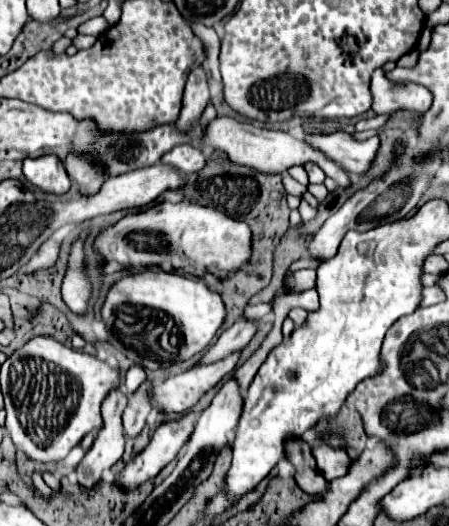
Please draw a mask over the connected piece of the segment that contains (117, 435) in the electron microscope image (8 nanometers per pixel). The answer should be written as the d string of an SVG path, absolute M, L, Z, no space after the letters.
M115 389L109 393L109 397L103 401L103 425L97 431L93 447L87 451L87 455L81 459L77 467L77 483L83 487L93 487L99 479L107 475L111 465L121 459L123 445L125 445L125 433L121 425L121 413L127 405L127 397L121 389Z

